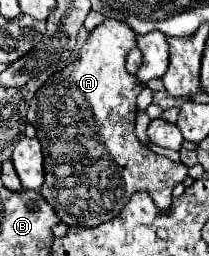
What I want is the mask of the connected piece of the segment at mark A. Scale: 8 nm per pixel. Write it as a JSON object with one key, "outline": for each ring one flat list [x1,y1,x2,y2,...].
{"outline":[[105,18,95,30,89,32,87,42,81,46,79,58,55,72,29,102,27,120,35,126,45,156,45,182,41,186,41,194,47,198,47,202,51,202,51,206,55,206,61,220,53,227,55,237,63,237,68,226,99,226,99,222,115,218,135,190,147,190,155,206,161,212,167,212,173,202,173,186,187,178,185,164,153,154,135,136,135,100,143,84,139,84,139,80,125,70,125,56,137,44,135,36,137,34,125,22]]}

